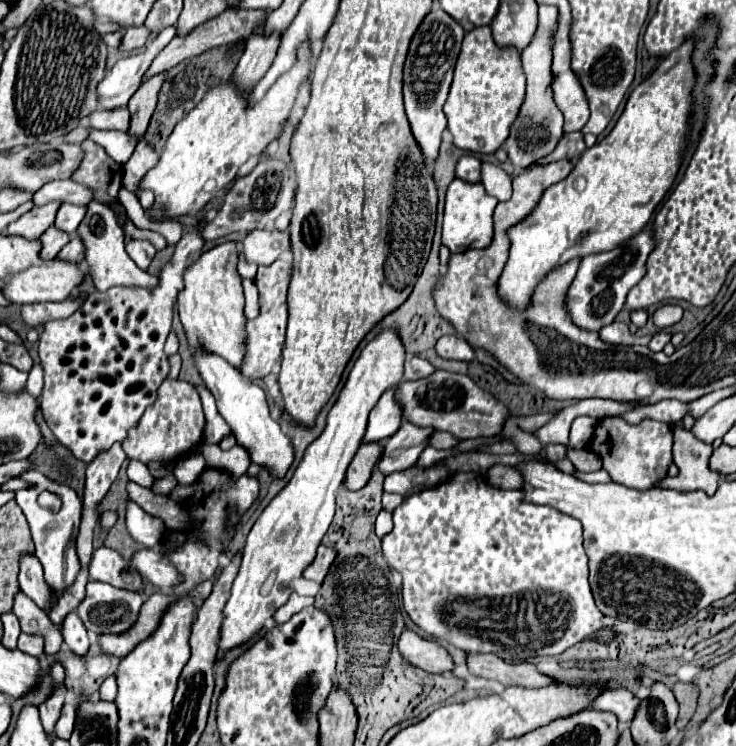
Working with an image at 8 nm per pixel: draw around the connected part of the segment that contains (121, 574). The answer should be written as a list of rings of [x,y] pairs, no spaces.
[[[100,546],[94,550],[92,560],[88,564],[88,574],[90,574],[90,580],[100,580],[116,588],[140,592],[144,586],[142,578],[138,578],[138,572],[134,572],[130,562],[122,560],[116,550],[110,550],[106,546]]]

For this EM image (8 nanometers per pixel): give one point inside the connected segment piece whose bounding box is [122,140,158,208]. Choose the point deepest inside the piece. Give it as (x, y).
(143, 159)

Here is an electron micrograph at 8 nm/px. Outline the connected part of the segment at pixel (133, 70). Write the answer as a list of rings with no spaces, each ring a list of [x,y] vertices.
[[[174,26],[164,28],[160,36],[154,40],[154,44],[148,46],[146,52],[118,60],[114,68],[106,72],[106,76],[98,82],[98,108],[112,110],[126,106],[130,96],[138,90],[142,74],[146,72],[158,50],[162,50],[162,46],[166,46],[174,36],[176,36]]]

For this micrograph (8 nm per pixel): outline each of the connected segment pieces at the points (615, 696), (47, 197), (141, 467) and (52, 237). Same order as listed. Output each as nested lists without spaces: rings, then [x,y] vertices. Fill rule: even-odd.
[[[602,688],[600,694],[592,698],[590,708],[608,710],[616,714],[620,722],[630,722],[634,718],[634,710],[638,708],[638,702],[640,700],[626,688],[608,688],[608,690]]]
[[[70,180],[48,182],[32,196],[34,206],[42,206],[48,202],[68,202],[68,204],[76,204],[76,206],[86,206],[90,200],[92,200],[90,190],[86,190],[86,186],[70,182]]]
[[[128,460],[126,472],[128,472],[128,478],[134,480],[136,484],[142,484],[142,486],[146,486],[146,488],[152,488],[154,476],[150,474],[150,470],[148,470],[146,464],[142,464],[142,462],[138,462],[138,460]]]
[[[50,226],[42,236],[40,236],[40,244],[42,244],[42,250],[40,250],[40,258],[42,260],[48,260],[48,258],[56,258],[58,250],[62,250],[62,246],[66,246],[66,242],[70,240],[70,236],[54,226]]]

